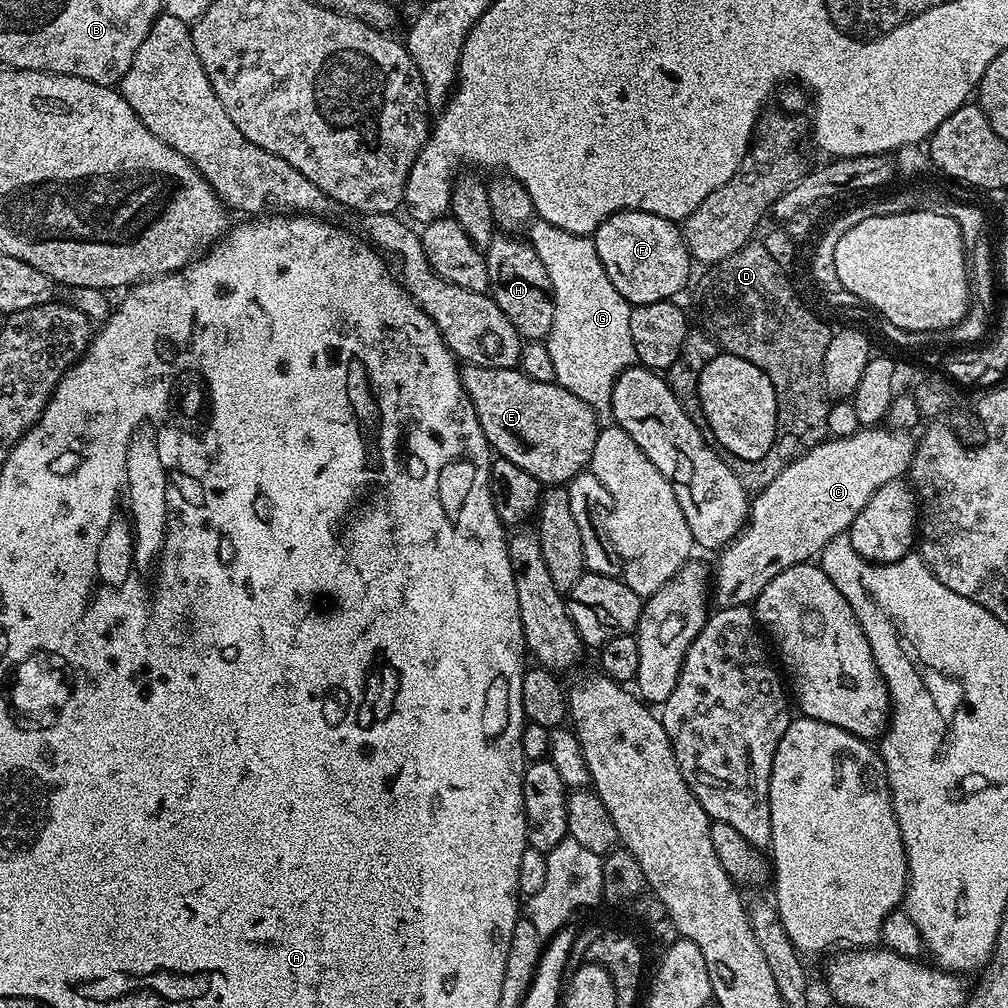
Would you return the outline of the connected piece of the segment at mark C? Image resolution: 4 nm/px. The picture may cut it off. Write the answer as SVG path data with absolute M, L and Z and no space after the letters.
M864 426L857 431L837 435L835 438L825 438L821 444L814 446L809 452L802 453L800 457L790 462L768 486L757 491L748 509L748 521L744 523L744 528L725 548L719 549L717 556L720 557L716 560L716 568L714 564L715 607L729 608L739 604L751 605L762 594L762 590L770 582L770 578L782 574L782 570L786 570L795 564L809 563L813 558L819 557L821 550L826 546L826 542L830 542L830 538L845 535L848 529L852 527L854 518L858 518L858 510L862 510L862 506L866 506L866 502L870 502L870 498L874 498L874 494L878 490L882 490L882 486L886 486L886 482L901 479L907 473L908 468L912 465L912 453L914 451L913 437L908 436L911 435L907 431L893 430L887 426Z

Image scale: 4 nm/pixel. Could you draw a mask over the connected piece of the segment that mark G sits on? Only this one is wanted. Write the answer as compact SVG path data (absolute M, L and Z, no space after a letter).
M533 219L526 232L533 250L546 266L546 273L552 283L553 324L546 337L550 350L550 359L554 362L555 382L570 393L586 402L604 422L612 420L612 387L627 368L637 363L634 350L634 338L630 338L630 314L633 305L628 303L618 290L614 290L614 282L606 278L606 270L598 258L595 239L588 236L577 236L554 226L548 220Z

